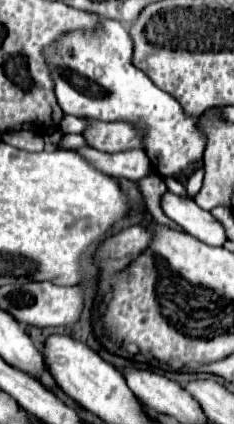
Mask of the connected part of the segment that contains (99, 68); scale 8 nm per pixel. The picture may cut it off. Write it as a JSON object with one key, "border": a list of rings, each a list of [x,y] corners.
{"border":[[[99,18],[95,30],[67,32],[55,46],[47,46],[43,56],[47,58],[47,66],[51,66],[55,94],[63,112],[105,122],[133,122],[143,132],[145,152],[159,176],[177,178],[193,162],[203,158],[205,144],[197,128],[199,118],[187,116],[175,98],[153,86],[147,74],[131,64],[131,36],[117,20]]]}

